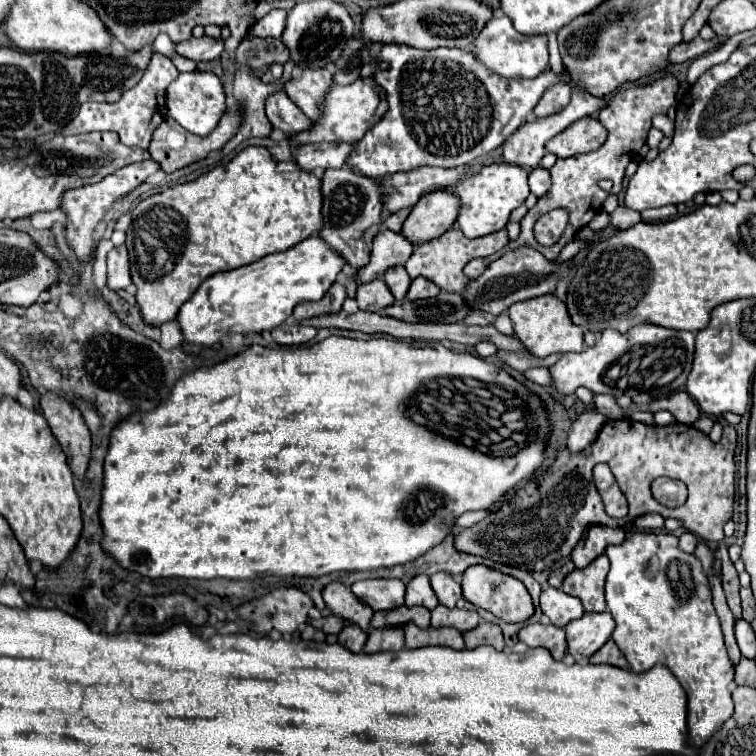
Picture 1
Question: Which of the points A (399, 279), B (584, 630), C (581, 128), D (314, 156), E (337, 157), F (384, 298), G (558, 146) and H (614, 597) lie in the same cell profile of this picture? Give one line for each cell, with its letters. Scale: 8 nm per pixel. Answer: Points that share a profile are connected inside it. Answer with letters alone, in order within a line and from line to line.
A
B
C G
D E
F
H

